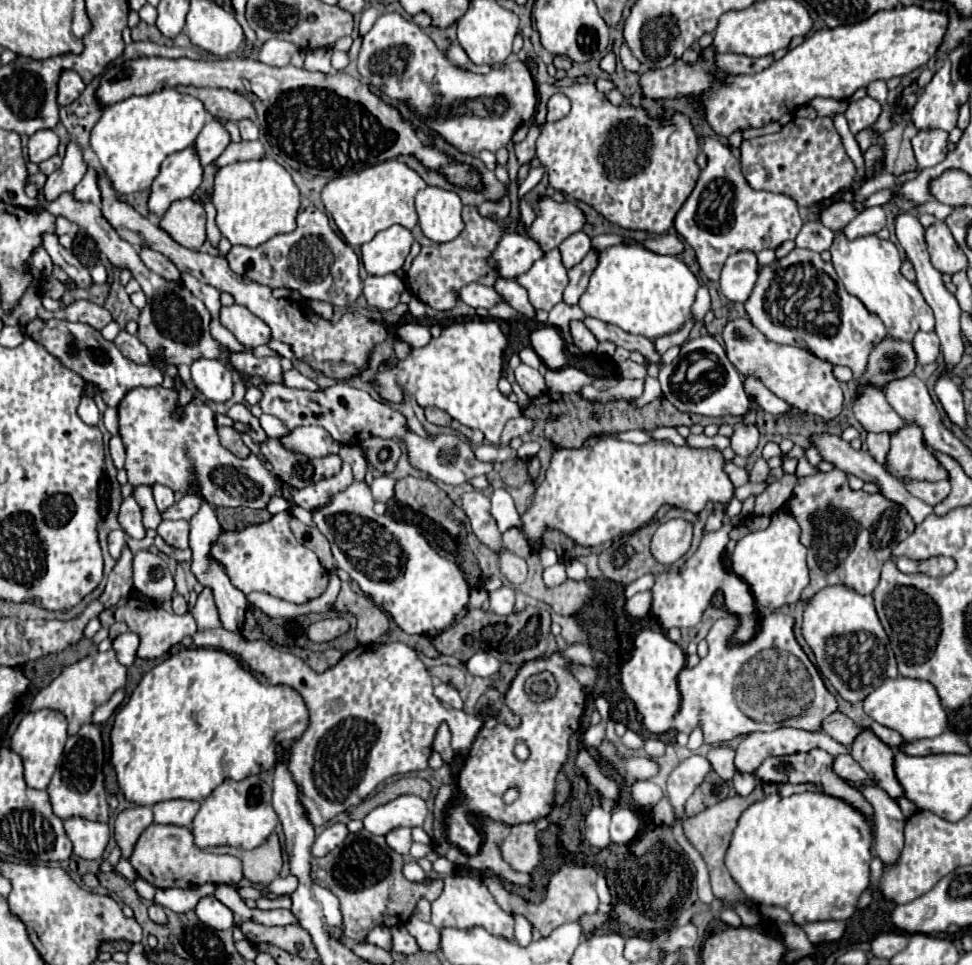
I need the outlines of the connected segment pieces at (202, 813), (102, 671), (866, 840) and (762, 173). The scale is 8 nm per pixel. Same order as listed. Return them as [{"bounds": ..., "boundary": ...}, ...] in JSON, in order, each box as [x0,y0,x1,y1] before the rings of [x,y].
[{"bounds":[192,776,278,850],"boundary":[[[250,776],[242,782],[224,780],[220,786],[216,786],[214,792],[200,804],[200,810],[192,822],[192,834],[198,848],[226,844],[252,850],[274,832],[276,824],[278,816],[272,808],[272,788],[260,776]]]},{"bounds":[30,650,126,734],"boundary":[[[108,650],[108,652],[96,652],[92,656],[86,656],[84,660],[72,664],[72,666],[66,666],[62,670],[62,674],[58,678],[54,678],[46,688],[42,688],[32,704],[30,704],[30,712],[36,712],[36,710],[42,710],[42,708],[50,708],[50,710],[58,710],[66,716],[66,722],[68,722],[68,734],[76,734],[84,724],[88,724],[92,720],[92,714],[94,710],[108,702],[110,696],[124,688],[126,684],[126,668],[116,660],[114,652]]]},{"bounds":[726,792,872,926],"boundary":[[[818,792],[792,794],[790,798],[782,798],[780,794],[770,794],[764,800],[758,800],[756,804],[752,804],[740,816],[738,826],[734,830],[734,836],[730,840],[728,852],[726,852],[726,868],[728,868],[730,876],[734,878],[734,882],[740,886],[740,890],[752,902],[762,904],[762,906],[780,906],[794,916],[794,922],[798,926],[804,926],[806,922],[818,922],[818,920],[848,920],[856,912],[856,904],[858,904],[860,894],[866,890],[868,878],[870,878],[870,860],[872,860],[870,850],[872,850],[872,826],[866,822],[864,816],[860,816],[860,812],[856,812],[852,806],[844,804],[844,800],[836,800],[832,796],[824,796],[824,794],[818,794]]]},{"bounds":[742,118,854,210],"boundary":[[[792,118],[778,134],[768,134],[742,142],[742,170],[750,174],[750,186],[754,190],[768,190],[792,196],[802,210],[816,200],[832,196],[838,190],[850,190],[854,178],[854,164],[848,158],[840,134],[834,128],[832,118]]]}]

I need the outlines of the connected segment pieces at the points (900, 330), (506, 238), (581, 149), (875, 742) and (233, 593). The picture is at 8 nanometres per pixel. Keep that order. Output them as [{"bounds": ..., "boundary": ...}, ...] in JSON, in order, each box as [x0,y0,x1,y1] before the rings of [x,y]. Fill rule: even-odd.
[{"bounds":[830,232,934,340],"boundary":[[[838,232],[830,252],[832,252],[832,264],[844,288],[852,296],[860,298],[870,312],[876,312],[880,316],[880,320],[888,328],[888,336],[898,340],[912,340],[918,330],[934,332],[932,308],[928,308],[916,284],[900,276],[902,256],[894,242],[880,240],[878,236],[862,236],[860,240],[844,240],[844,236],[840,236]]]},{"bounds":[488,232,544,278],"boundary":[[[508,232],[500,238],[498,246],[488,258],[490,268],[500,278],[516,278],[526,272],[544,252],[528,236]]]},{"bounds":[536,82,700,234],"boundary":[[[592,82],[572,86],[540,84],[538,92],[540,102],[536,108],[536,122],[542,126],[542,134],[536,142],[536,156],[550,176],[550,186],[594,206],[604,218],[622,228],[644,230],[650,234],[666,234],[700,176],[700,168],[696,164],[700,146],[698,136],[690,126],[690,120],[684,114],[676,114],[670,122],[656,122],[638,108],[612,106],[604,100],[604,94],[598,92]],[[556,92],[566,94],[572,100],[572,110],[568,116],[548,124],[546,104]]]},{"bounds":[850,728,918,816],"boundary":[[[862,728],[862,732],[854,738],[850,746],[852,758],[864,768],[864,772],[882,788],[888,792],[888,796],[900,800],[900,808],[904,816],[912,816],[918,808],[904,798],[904,792],[900,784],[896,784],[896,776],[892,772],[892,756],[894,750],[884,744],[870,728]]]},{"bounds":[190,502,246,632],"boundary":[[[202,502],[200,510],[190,518],[190,550],[192,550],[192,566],[190,566],[190,570],[192,570],[192,574],[196,576],[196,580],[202,586],[206,586],[206,588],[212,590],[222,626],[228,628],[228,630],[232,630],[232,632],[240,632],[242,622],[244,622],[244,612],[246,612],[246,596],[232,586],[226,570],[212,556],[212,544],[218,540],[220,534],[222,534],[222,526],[220,526],[220,522],[216,518],[214,508],[208,502]]]}]

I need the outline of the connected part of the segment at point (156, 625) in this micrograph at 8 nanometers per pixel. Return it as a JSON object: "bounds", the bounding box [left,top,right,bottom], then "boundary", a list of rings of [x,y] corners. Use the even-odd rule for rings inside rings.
{"bounds":[114,598,196,660],"boundary":[[[138,598],[128,599],[125,605],[118,606],[114,616],[117,622],[124,622],[130,632],[140,636],[140,646],[138,646],[136,656],[144,660],[156,660],[164,656],[170,650],[170,646],[182,642],[184,636],[194,636],[196,632],[196,622],[190,612],[184,616],[168,614],[162,606],[156,606],[152,602],[145,602]]]}

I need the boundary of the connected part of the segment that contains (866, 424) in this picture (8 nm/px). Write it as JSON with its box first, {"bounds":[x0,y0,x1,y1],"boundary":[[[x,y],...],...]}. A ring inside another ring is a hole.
{"bounds":[852,386,906,434],"boundary":[[[856,386],[854,390],[858,390],[858,398],[852,402],[852,410],[866,432],[896,434],[906,426],[906,422],[892,410],[886,396],[878,388]]]}

